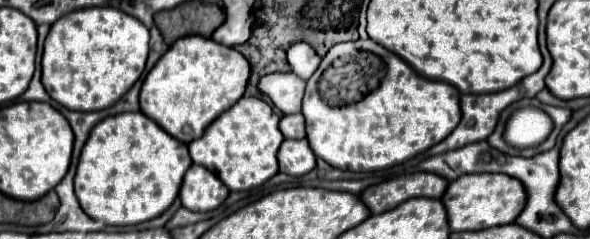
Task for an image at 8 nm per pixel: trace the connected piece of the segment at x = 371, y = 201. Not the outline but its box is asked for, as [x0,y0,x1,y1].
[360,174,448,214]

